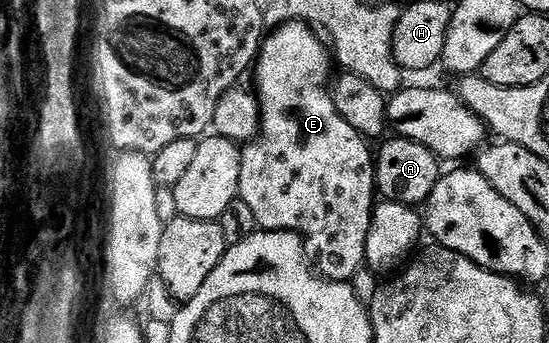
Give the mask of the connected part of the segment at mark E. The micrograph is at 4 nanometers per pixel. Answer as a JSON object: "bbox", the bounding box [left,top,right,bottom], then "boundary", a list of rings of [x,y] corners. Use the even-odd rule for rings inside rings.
{"bbox":[236,23,376,281],"boundary":[[[281,23],[263,38],[256,60],[261,130],[241,148],[236,195],[252,209],[261,230],[294,231],[302,235],[311,248],[314,246],[334,258],[335,280],[350,281],[358,270],[363,270],[366,261],[370,217],[376,206],[375,156],[372,149],[370,153],[371,144],[336,109],[330,88],[330,63],[331,48],[308,23]]]}

